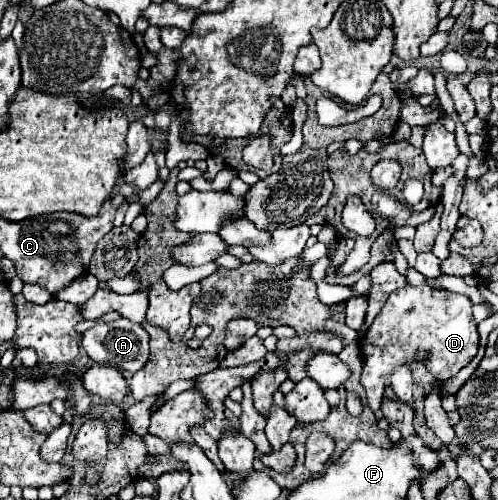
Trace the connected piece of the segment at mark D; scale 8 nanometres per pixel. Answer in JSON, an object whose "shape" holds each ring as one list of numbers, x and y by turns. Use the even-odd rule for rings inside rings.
{"shape":[[403,286,395,290,369,330,359,338,359,352,363,362,361,384,365,388,368,405,371,410,381,408,385,388,397,388,401,402,411,400,413,392,413,372,409,362,421,362,429,368,435,378,449,380,451,376,439,374,457,374,467,366,479,348,479,334,471,314,471,300,465,294,455,294,449,290,435,290,429,286],[419,352,427,352,427,358,419,360]]}

